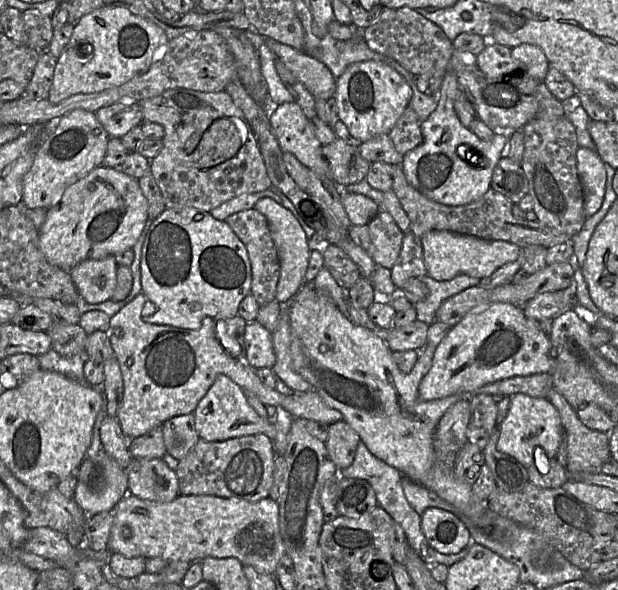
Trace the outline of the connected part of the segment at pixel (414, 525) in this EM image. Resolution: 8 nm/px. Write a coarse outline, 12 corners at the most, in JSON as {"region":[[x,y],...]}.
{"region":[[361,441],[340,477],[363,479],[429,566],[451,566],[466,556],[433,549],[421,515],[407,501],[402,473]]}

